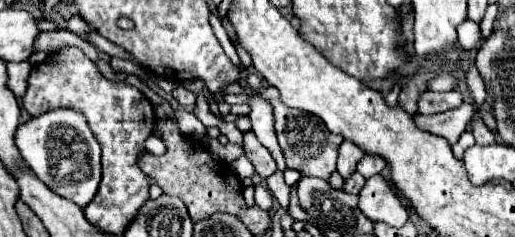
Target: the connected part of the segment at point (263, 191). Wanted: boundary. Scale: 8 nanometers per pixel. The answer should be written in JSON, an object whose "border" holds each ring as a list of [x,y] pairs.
{"border":[[[256,185],[256,205],[260,209],[266,209],[266,211],[270,211],[272,205],[274,205],[272,193],[266,187],[262,187],[262,185]]]}

